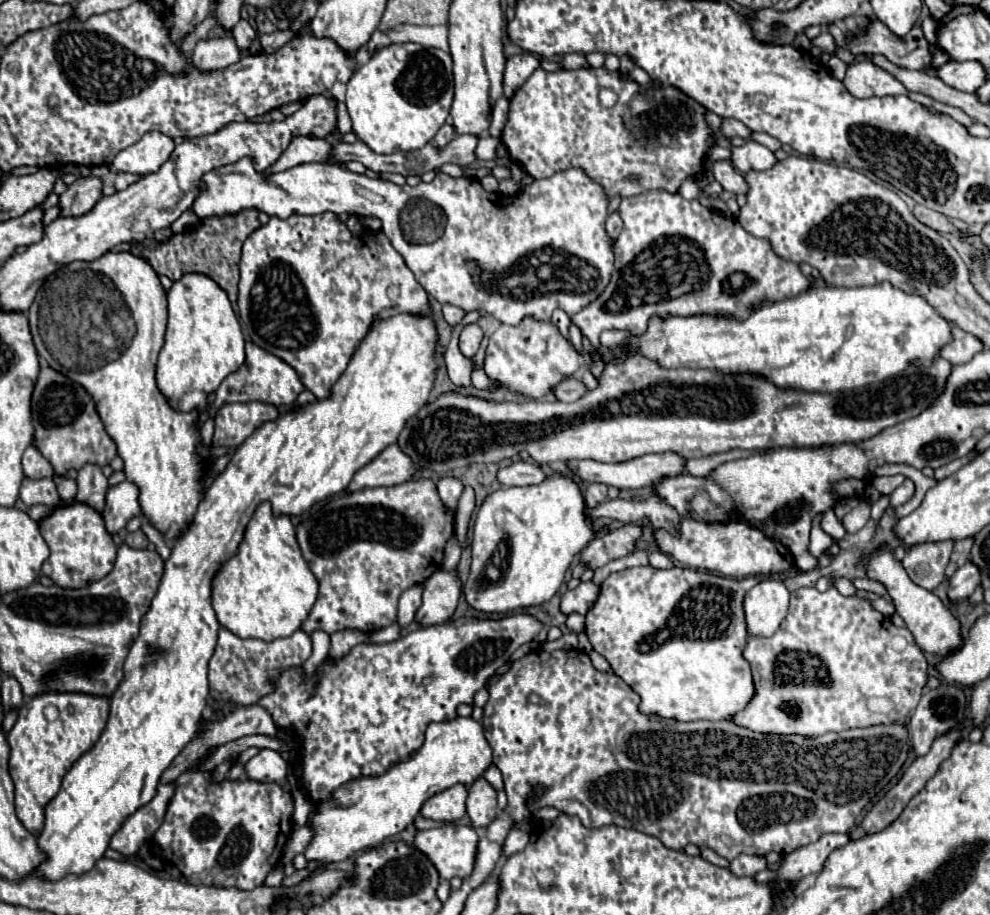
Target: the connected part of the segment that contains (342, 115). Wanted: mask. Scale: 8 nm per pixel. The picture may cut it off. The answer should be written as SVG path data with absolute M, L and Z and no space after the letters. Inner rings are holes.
M339 103L337 109L339 109L339 129L341 129L341 133L351 133L351 131L353 131L352 121L351 117L349 117L349 113L347 113L347 109L345 109L345 105Z

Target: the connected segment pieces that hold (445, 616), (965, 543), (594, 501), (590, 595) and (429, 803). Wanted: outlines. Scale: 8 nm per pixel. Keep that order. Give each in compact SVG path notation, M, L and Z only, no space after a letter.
M437 571L423 583L423 603L415 613L415 621L423 627L445 623L453 617L461 585L455 573Z
M967 537L963 541L955 541L955 549L951 553L951 561L947 565L947 577L951 577L969 557L971 553L971 547L973 547L973 537Z
M591 483L585 491L585 501L587 501L589 509L595 509L597 505L601 505L605 497L607 497L607 487L601 483Z
M593 581L581 583L577 589L569 589L561 599L561 611L565 615L569 613L581 613L585 615L587 609L595 603L595 597L599 595L599 585Z
M461 783L453 785L451 789L427 799L421 807L421 815L433 821L457 821L465 815L465 799L467 787Z

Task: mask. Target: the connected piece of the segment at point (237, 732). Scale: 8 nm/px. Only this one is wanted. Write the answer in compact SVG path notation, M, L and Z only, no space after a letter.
M251 705L251 707L235 707L231 713L227 713L221 721L213 721L213 723L207 723L205 731L197 735L197 739L193 743L189 743L175 759L173 763L165 769L165 773L161 775L161 783L171 783L179 777L179 773L183 773L183 769L195 765L205 753L209 747L215 747L215 745L223 745L223 743L229 743L229 741L235 741L243 735L255 735L255 733L263 733L263 735L269 735L270 737L277 737L277 727L274 724L271 715L267 713L265 707L259 707L259 705Z

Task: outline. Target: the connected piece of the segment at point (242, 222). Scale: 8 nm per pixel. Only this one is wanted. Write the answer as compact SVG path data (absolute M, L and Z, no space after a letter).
M241 209L235 215L223 215L223 217L205 217L203 225L187 235L173 235L167 243L159 243L153 249L143 249L141 245L133 245L133 253L139 253L147 257L153 265L153 269L159 275L167 275L169 279L177 281L183 277L183 273L205 273L209 275L221 289L227 291L231 303L237 303L237 283L239 283L239 257L243 241L251 231L255 231L261 223L257 219L257 209Z

